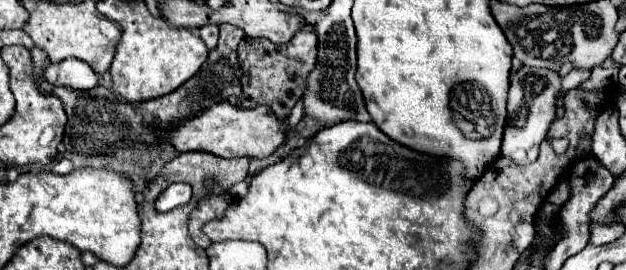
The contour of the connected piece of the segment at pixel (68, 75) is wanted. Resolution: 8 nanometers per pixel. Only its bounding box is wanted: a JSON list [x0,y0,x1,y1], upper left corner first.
[45,59,99,91]

